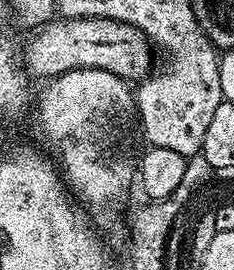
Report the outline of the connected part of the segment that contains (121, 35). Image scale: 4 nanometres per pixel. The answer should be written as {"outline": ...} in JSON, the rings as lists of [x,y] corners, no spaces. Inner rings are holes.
{"outline":[[[55,17],[42,24],[32,35],[35,36],[28,41],[27,51],[25,47],[21,55],[25,70],[32,80],[50,81],[64,75],[66,71],[75,71],[78,67],[92,67],[108,71],[128,81],[142,81],[153,70],[151,40],[145,33],[141,33],[141,29],[128,23],[112,19]]]}

